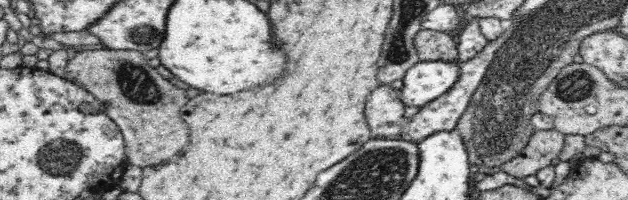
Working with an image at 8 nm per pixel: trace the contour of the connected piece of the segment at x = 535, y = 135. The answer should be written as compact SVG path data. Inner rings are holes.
M556 128L536 130L531 133L528 143L510 161L499 168L518 179L535 175L535 171L548 164L555 164L556 157L564 145L565 133Z

